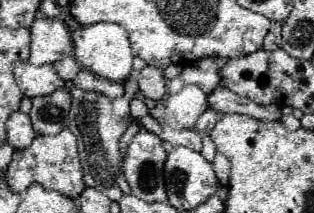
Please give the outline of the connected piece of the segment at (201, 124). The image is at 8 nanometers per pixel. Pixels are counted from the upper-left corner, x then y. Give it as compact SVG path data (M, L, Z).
M206 109L202 115L200 115L200 119L196 121L196 129L198 131L202 131L202 133L208 133L214 125L216 125L216 121L218 121L218 113L216 113L216 109Z

